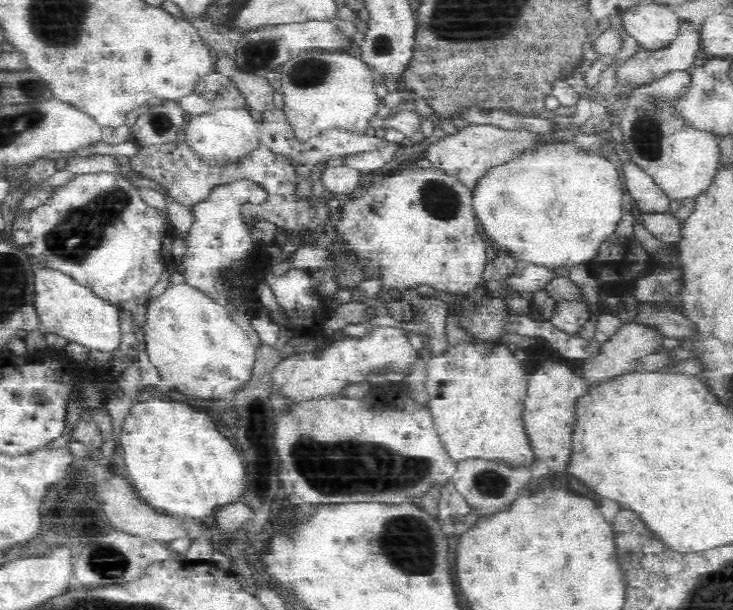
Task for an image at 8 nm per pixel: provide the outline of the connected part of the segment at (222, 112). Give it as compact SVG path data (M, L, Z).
M249 108L246 109L220 109L208 114L191 116L191 119L183 132L188 144L191 144L194 152L210 159L236 160L247 152L256 150L258 146L261 121L256 121Z

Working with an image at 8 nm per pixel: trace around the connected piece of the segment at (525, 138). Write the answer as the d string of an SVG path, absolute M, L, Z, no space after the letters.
M492 125L463 126L454 136L440 139L427 148L427 159L432 162L433 168L460 180L460 182L473 189L486 173L499 164L506 164L518 154L536 145L538 135L526 131L508 131Z

